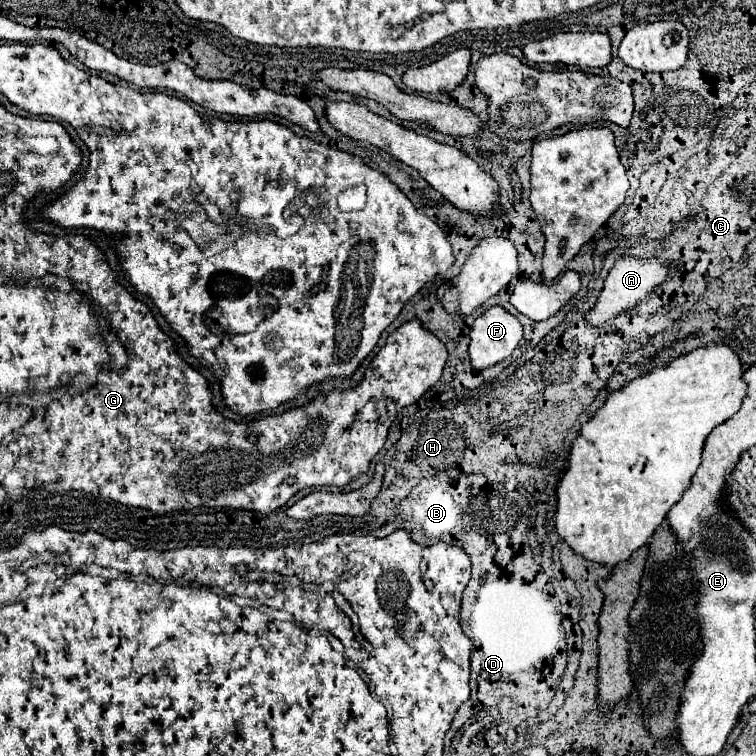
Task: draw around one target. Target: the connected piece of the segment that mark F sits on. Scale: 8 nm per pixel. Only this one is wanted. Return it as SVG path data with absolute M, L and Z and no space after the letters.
M490 306L474 320L470 338L472 364L476 370L484 370L514 352L522 340L522 324L502 306Z

